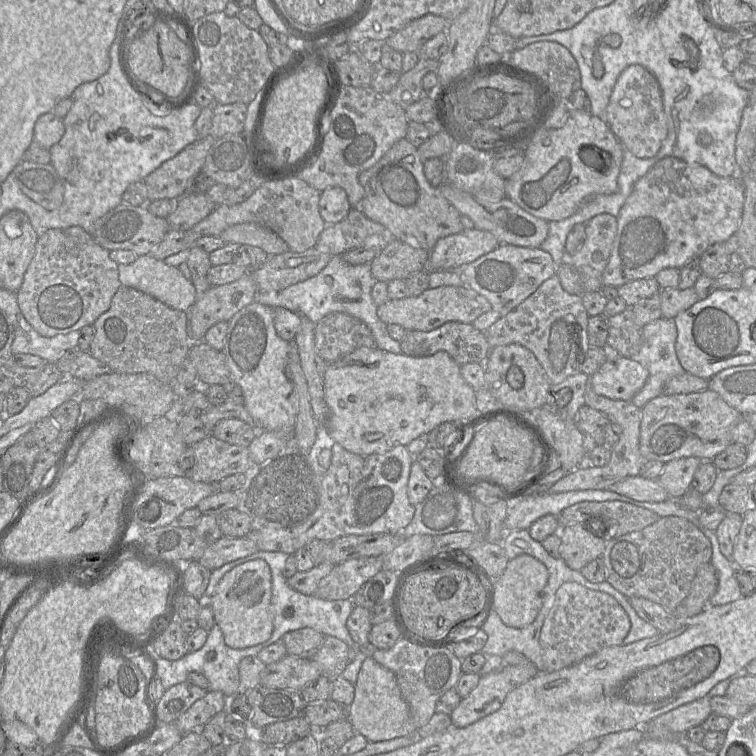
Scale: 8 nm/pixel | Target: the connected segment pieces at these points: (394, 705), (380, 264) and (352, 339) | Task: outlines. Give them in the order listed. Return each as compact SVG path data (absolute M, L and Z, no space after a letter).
M368 655L362 663L354 687L355 696L347 708L347 718L356 733L363 735L369 742L414 735L415 726L410 717L409 707L401 695L393 672L378 664L372 656Z
M393 239L370 262L370 270L377 281L405 280L411 274L426 269L430 251L414 248Z
M329 313L315 325L315 349L326 364L361 347L377 348L368 326L346 313Z

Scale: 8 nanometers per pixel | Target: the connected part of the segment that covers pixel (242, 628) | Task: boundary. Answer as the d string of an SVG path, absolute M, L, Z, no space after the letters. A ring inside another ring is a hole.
M246 561L225 573L207 603L213 611L215 624L221 629L225 644L244 649L267 641L273 632L271 614L272 577L266 561Z

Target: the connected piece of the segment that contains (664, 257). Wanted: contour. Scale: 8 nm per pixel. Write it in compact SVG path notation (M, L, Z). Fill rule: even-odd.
M665 157L659 160L643 177L641 177L635 183L631 194L627 197L618 216L616 217L618 229L608 264L602 274L603 286L620 287L634 280L655 277L661 270L665 268L680 269L692 259L700 258L700 256L713 244L720 242L725 243L731 235L736 233L740 226L744 201L744 185L739 176L719 177L702 165L689 164L675 157Z

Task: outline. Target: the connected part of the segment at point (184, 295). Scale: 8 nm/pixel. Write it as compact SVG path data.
M149 254L137 256L131 264L118 264L118 277L122 286L137 289L177 310L190 310L198 297L193 283L184 277L178 267L170 266Z

